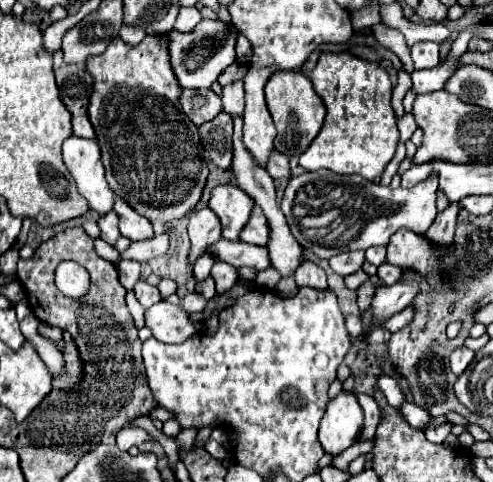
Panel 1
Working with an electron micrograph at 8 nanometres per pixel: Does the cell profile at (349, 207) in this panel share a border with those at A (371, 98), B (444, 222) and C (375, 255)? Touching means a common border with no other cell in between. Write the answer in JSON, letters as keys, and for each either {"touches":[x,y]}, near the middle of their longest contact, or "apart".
{"A":{"touches":[341,174]},"B":{"touches":[432,222]},"C":{"touches":[375,245]}}

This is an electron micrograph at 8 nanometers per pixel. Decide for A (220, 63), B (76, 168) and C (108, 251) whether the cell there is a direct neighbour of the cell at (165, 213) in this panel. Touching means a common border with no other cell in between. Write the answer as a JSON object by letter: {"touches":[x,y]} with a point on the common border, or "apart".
{"A":{"touches":[171,63]},"B":{"touches":[104,169]},"C":"apart"}

